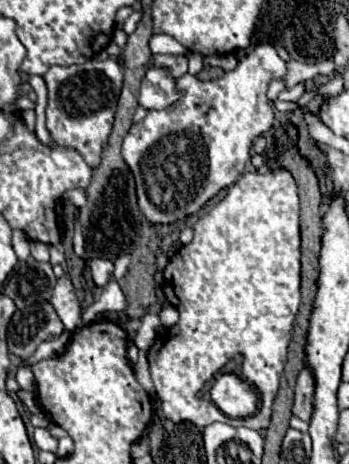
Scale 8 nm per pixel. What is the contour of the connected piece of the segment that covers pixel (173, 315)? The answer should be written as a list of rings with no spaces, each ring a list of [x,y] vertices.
[[[164,304],[164,306],[160,308],[158,316],[160,316],[162,326],[166,326],[166,328],[170,328],[170,326],[174,326],[174,324],[178,322],[178,312],[176,312],[176,308],[170,306],[170,304]]]

